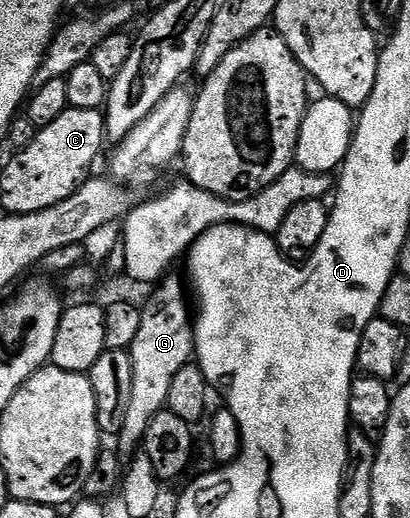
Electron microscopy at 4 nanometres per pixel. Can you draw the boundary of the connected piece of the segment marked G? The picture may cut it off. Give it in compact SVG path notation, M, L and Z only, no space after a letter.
M173 273L166 274L152 291L153 296L141 307L139 333L128 350L131 357L131 402L127 408L127 418L123 420L123 429L115 439L116 450L126 457L138 454L145 441L147 425L151 425L151 421L155 421L155 417L166 410L171 377L175 377L175 373L179 373L179 369L190 363L195 355L194 320L191 311L189 315L189 303L185 300L180 281Z

